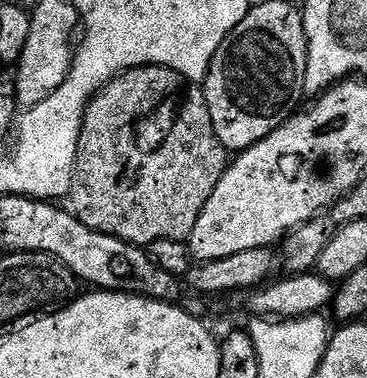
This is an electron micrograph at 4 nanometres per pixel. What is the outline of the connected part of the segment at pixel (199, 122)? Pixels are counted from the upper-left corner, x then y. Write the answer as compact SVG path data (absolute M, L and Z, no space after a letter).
M136 67L130 71L124 71L122 75L116 75L94 95L92 101L87 105L85 120L79 133L79 145L73 170L71 210L79 221L83 221L83 225L87 225L99 233L119 237L137 247L148 248L149 244L164 239L185 241L188 240L191 229L195 229L195 221L199 221L199 213L203 213L203 205L207 205L211 193L215 193L215 185L219 185L226 166L227 152L219 141L219 137L215 137L215 125L211 125L211 113L205 104L204 90L198 84L189 82L179 73L166 67Z

